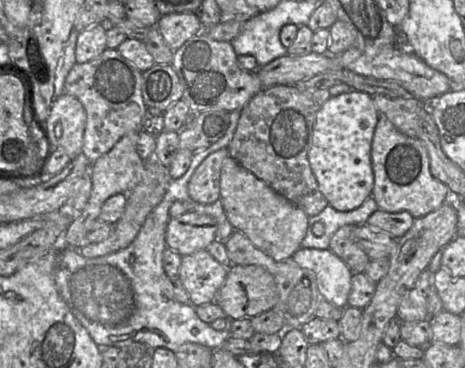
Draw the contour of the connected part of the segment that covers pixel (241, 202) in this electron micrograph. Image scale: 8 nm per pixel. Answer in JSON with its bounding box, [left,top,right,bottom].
[220,156,309,261]

